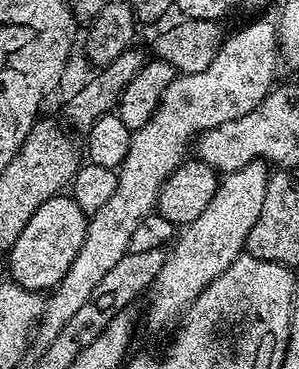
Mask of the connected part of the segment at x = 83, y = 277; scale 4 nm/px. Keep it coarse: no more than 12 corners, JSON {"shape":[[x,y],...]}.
{"shape":[[275,22],[229,34],[133,131],[118,189],[47,296],[47,349],[153,214],[193,140],[277,82]]}

